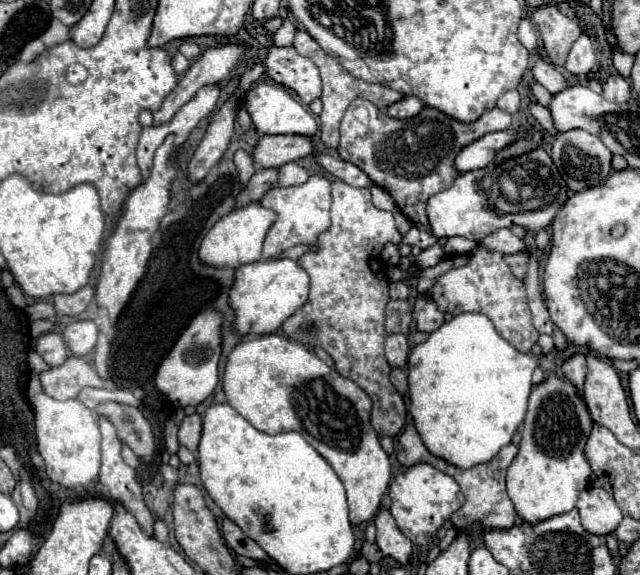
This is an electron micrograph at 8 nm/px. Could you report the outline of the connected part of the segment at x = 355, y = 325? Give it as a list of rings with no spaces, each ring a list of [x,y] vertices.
[[[339,179],[333,181],[333,205],[331,205],[331,229],[319,237],[317,251],[307,251],[299,257],[299,267],[303,267],[309,275],[309,299],[295,315],[291,315],[283,323],[283,333],[303,345],[309,347],[321,347],[325,349],[333,361],[339,375],[355,381],[373,401],[371,411],[371,425],[377,431],[379,437],[397,437],[405,425],[405,403],[401,395],[395,391],[395,387],[389,381],[391,367],[383,353],[383,343],[387,337],[385,331],[385,307],[389,303],[389,279],[385,273],[385,263],[381,261],[381,251],[387,243],[401,245],[403,235],[395,227],[393,213],[377,209],[371,203],[371,191],[351,187]]]

